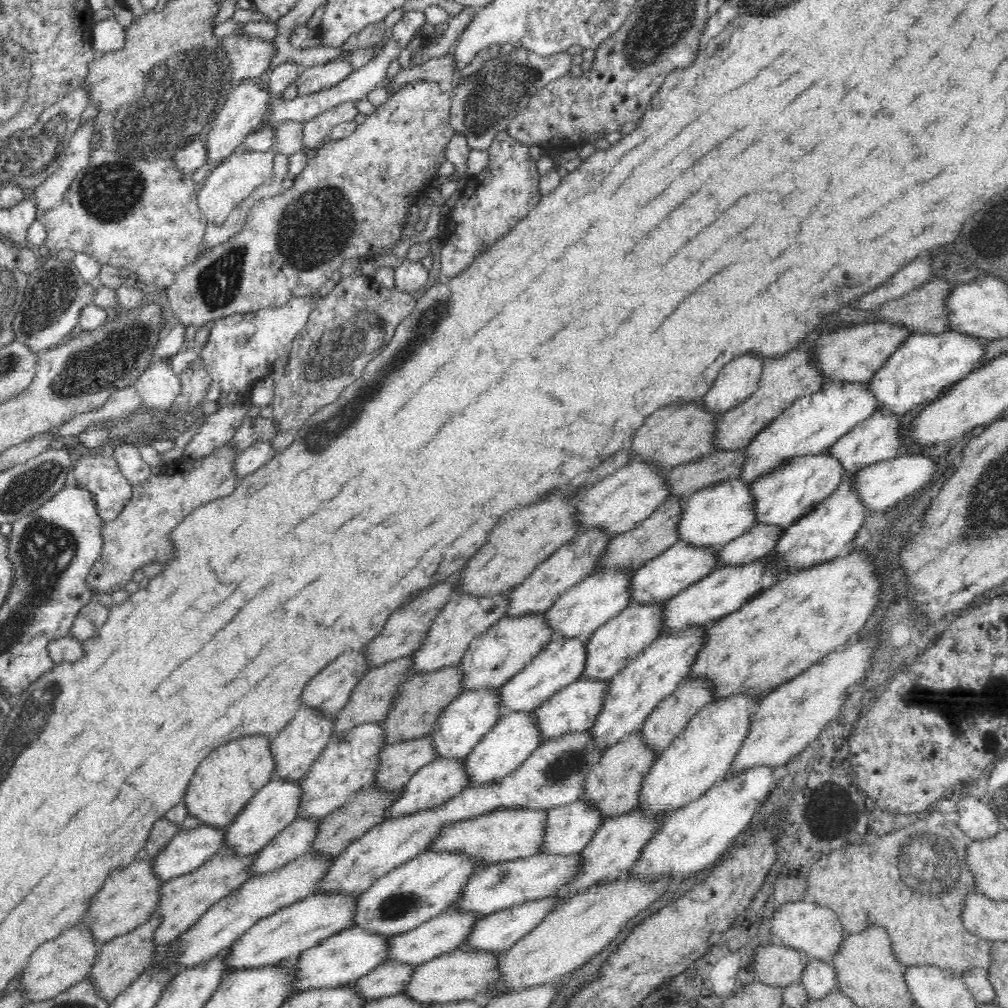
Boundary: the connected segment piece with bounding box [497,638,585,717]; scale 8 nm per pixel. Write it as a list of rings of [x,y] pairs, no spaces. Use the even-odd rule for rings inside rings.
[[[567,638],[552,639],[546,646],[531,658],[512,678],[497,688],[497,707],[499,716],[508,716],[516,712],[531,712],[546,702],[561,688],[572,684],[581,676],[585,661],[585,642],[567,640]]]

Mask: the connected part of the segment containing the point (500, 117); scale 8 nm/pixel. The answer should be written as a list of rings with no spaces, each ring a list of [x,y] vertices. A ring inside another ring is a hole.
[[[520,47],[508,54],[505,60],[487,61],[479,72],[455,79],[447,120],[450,128],[465,136],[470,151],[487,151],[496,134],[506,130],[532,95],[546,84],[570,74],[572,57],[567,51],[544,56]]]

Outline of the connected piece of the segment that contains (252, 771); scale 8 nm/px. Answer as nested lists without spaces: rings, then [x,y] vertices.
[[[250,736],[222,744],[198,764],[186,788],[183,805],[187,814],[200,820],[200,824],[223,828],[258,790],[272,780],[272,771],[274,758],[271,758],[268,737]]]

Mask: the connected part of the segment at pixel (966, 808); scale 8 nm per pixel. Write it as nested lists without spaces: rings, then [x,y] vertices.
[[[964,796],[958,800],[956,818],[969,840],[983,839],[997,833],[994,832],[994,822],[998,822],[996,812],[974,796]]]

